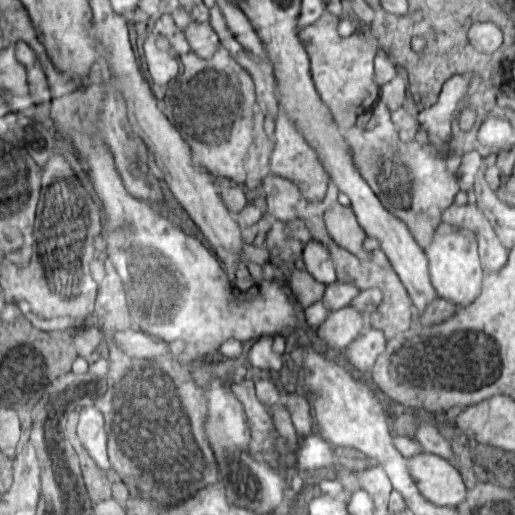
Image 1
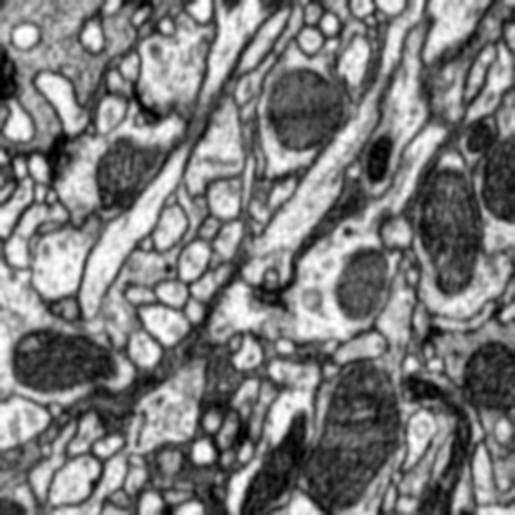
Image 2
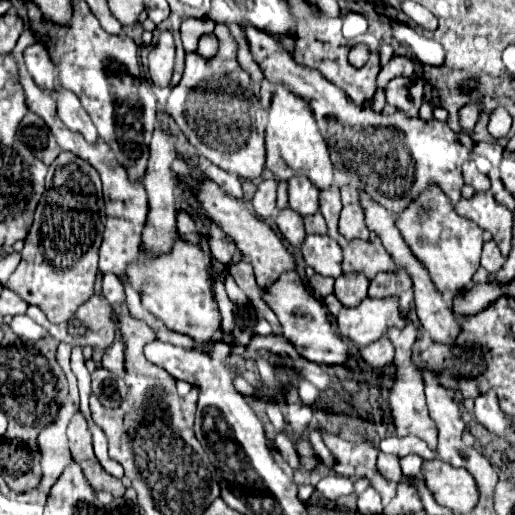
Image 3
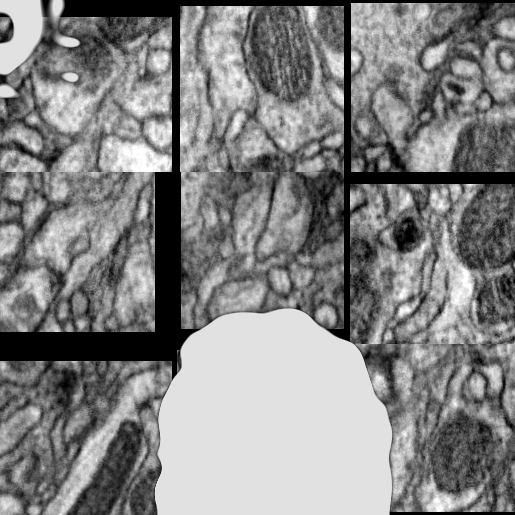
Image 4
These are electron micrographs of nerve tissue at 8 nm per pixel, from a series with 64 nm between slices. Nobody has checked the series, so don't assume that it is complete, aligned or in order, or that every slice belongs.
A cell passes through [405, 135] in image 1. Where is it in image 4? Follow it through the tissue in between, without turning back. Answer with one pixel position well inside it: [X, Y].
[463, 90]

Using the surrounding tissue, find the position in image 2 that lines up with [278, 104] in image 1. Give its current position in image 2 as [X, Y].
[236, 104]

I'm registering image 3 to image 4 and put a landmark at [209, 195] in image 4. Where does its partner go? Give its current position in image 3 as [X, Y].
[485, 381]

